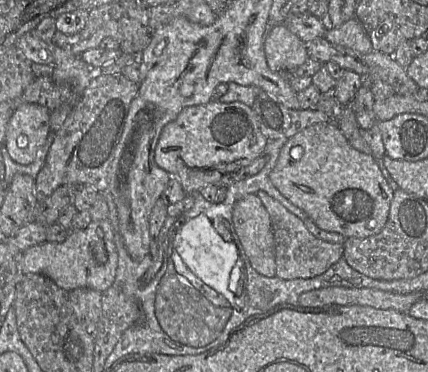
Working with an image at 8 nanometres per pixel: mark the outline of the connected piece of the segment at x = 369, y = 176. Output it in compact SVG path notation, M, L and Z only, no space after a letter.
M334 121L312 125L297 133L293 137L289 138L280 149L276 164L269 174L269 180L287 201L305 212L307 217L311 219L320 229L327 232L337 232L344 238L366 238L379 233L388 219L390 203L393 198L393 191L386 180L383 178L381 169L379 169L375 158L372 155L362 153L351 147Z

